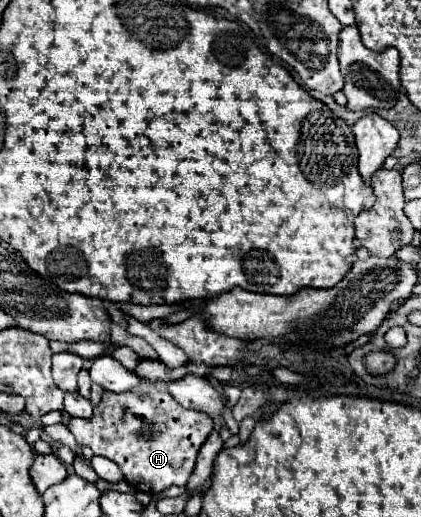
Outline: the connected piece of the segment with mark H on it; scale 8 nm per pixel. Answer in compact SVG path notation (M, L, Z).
M141 384L121 394L105 390L103 400L93 410L93 422L85 422L83 418L79 420L79 418L65 416L65 424L71 430L71 434L75 436L79 446L89 446L93 454L113 460L121 468L127 484L151 496L161 494L163 490L167 490L173 484L177 486L187 484L189 474L195 468L195 458L199 454L199 448L207 440L207 436L213 432L213 420L207 414L183 408L169 394L169 390L163 384Z

